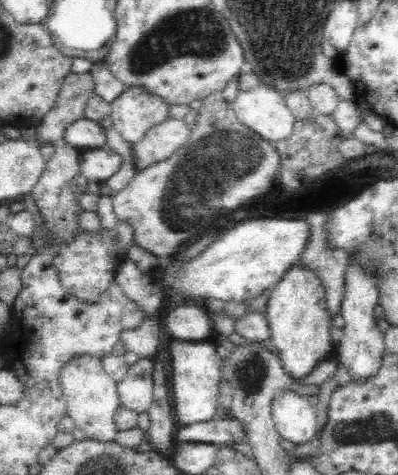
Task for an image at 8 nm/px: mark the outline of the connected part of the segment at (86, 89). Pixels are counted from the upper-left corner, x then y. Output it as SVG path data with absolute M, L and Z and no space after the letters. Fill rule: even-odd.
M68 73L58 93L56 104L49 110L36 128L38 148L43 143L52 143L54 148L65 144L64 129L76 119L83 117L87 100L92 96L95 84L90 73Z

